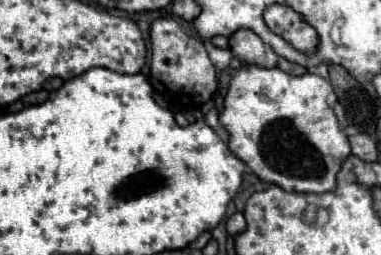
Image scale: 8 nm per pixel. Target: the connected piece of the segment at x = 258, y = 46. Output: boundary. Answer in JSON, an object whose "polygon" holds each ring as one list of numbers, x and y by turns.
{"polygon":[[238,29,228,37,230,51,234,57,238,57,244,63,254,63,262,67,280,67,282,71,290,75,302,75,306,73,306,67,286,61,284,57,278,57,270,45,266,45,254,31,250,29]]}

